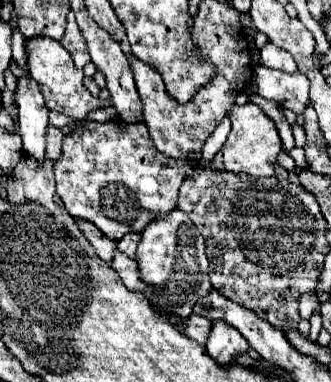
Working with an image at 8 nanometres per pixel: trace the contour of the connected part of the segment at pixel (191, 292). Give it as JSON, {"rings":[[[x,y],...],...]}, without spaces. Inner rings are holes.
{"rings":[[[179,209],[155,217],[141,233],[137,247],[137,263],[141,279],[159,291],[159,305],[173,315],[189,317],[193,305],[211,291],[209,259],[205,255],[205,239],[193,227],[189,215]]]}

